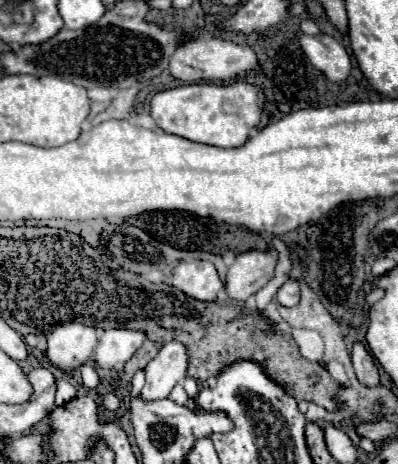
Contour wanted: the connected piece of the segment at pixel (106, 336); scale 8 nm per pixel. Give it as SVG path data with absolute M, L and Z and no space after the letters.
M126 328L104 330L94 352L94 362L108 370L122 366L134 356L134 352L142 346L144 340L146 334L140 330L126 330Z

